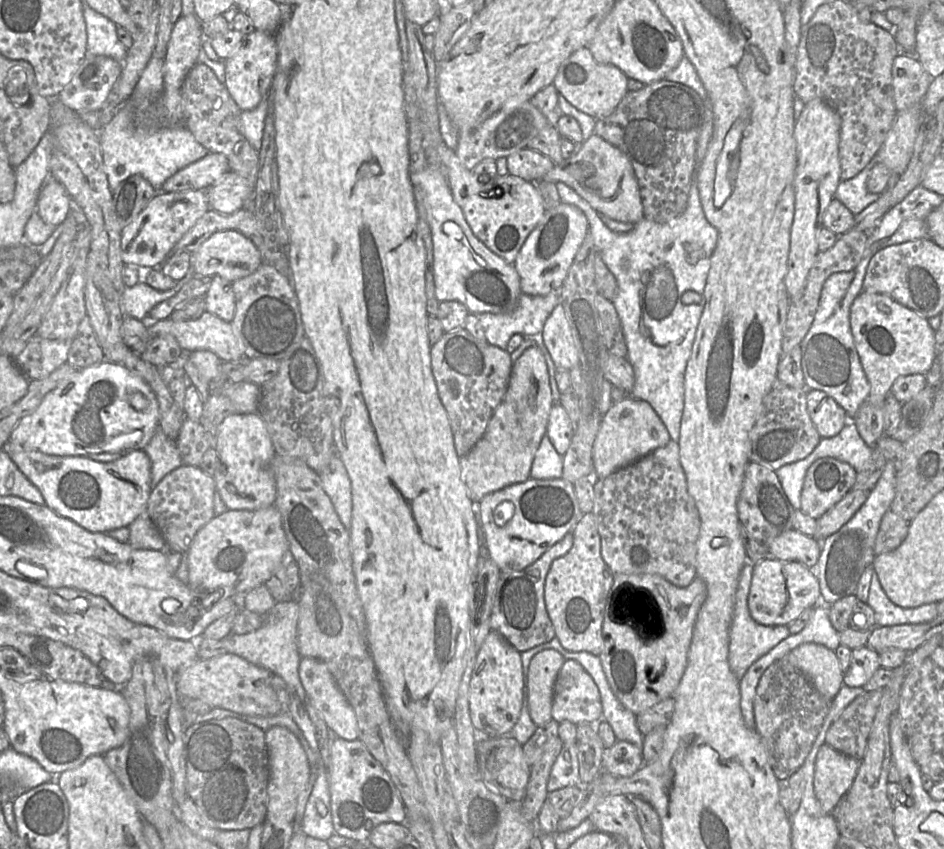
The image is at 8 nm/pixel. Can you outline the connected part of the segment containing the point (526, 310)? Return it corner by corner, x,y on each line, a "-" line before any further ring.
552,291
544,296
530,296
522,293
518,299
516,308
512,312
503,314
482,313
477,315
477,317
484,330
487,342
505,350
509,339
514,334
519,333
523,336
539,337
547,318
559,304
559,291

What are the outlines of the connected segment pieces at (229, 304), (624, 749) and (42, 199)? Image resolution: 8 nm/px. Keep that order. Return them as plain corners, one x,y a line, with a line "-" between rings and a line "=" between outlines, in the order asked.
213,276
205,295
206,310
227,322
233,320
236,310
232,283
221,276
=
617,740
613,746
604,750
602,768
610,774
621,777
629,777
637,772
643,763
644,760
642,752
638,747
630,742
=
49,176
39,192
35,212
48,224
63,224
71,212
71,198
65,186

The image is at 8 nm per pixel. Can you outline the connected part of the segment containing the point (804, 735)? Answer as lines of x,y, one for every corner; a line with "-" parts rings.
788,655
764,671
754,698
755,730
765,744
769,764
779,780
788,779
803,765
831,702
817,691
805,674
788,661

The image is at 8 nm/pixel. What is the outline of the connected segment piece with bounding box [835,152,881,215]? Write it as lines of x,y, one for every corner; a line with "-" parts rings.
878,152
861,172
849,180
841,180
837,187
835,197
854,215
861,213
881,195
870,193
867,189
868,177
877,161

